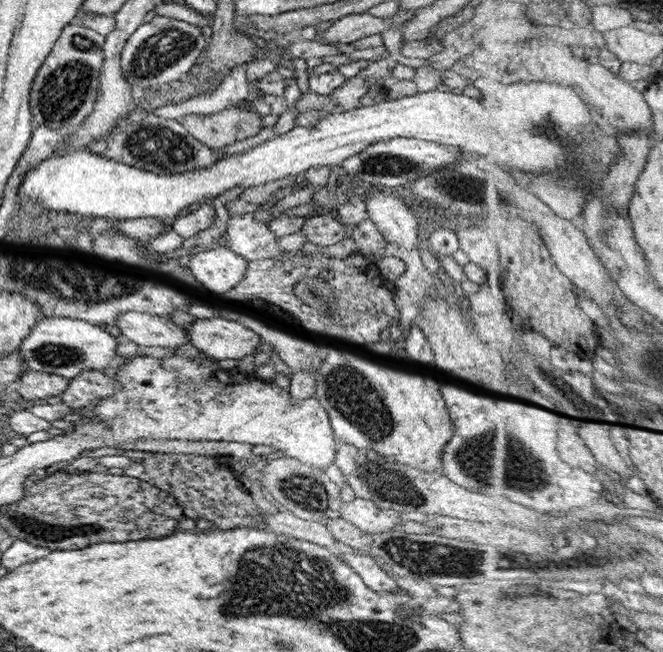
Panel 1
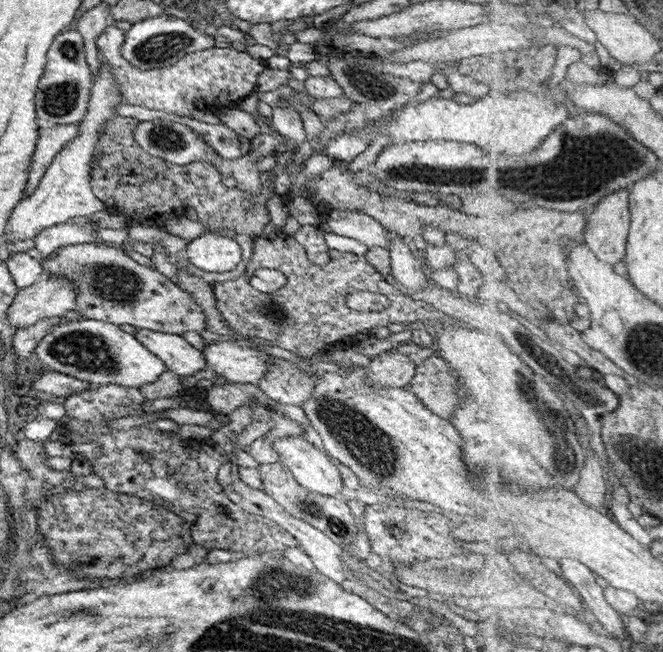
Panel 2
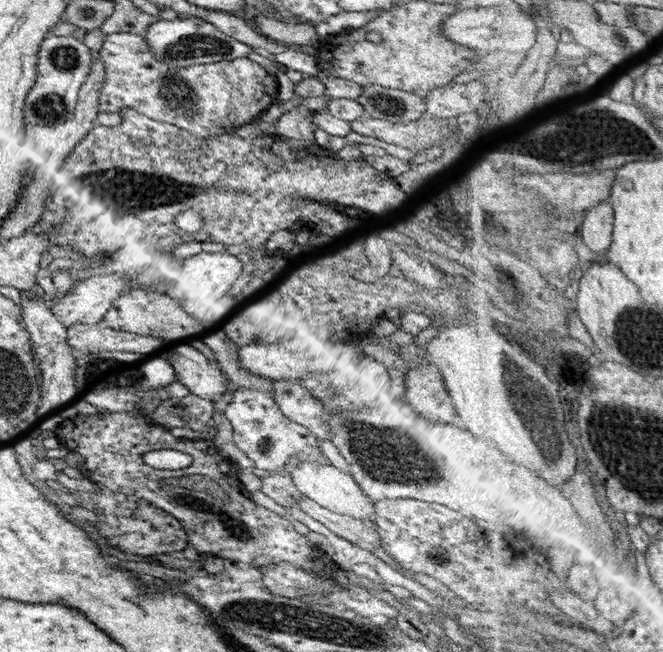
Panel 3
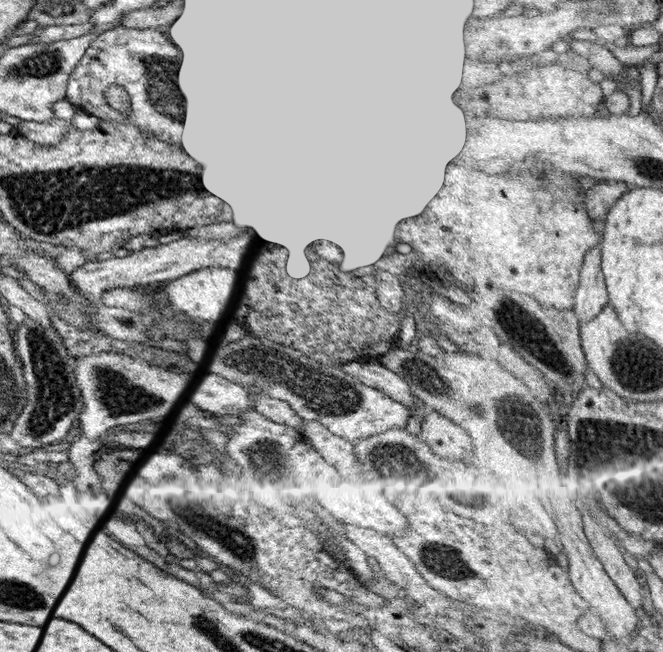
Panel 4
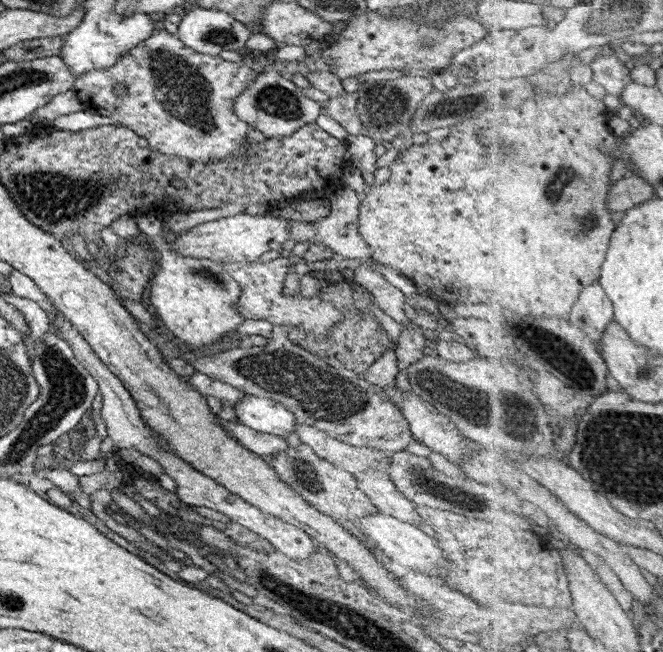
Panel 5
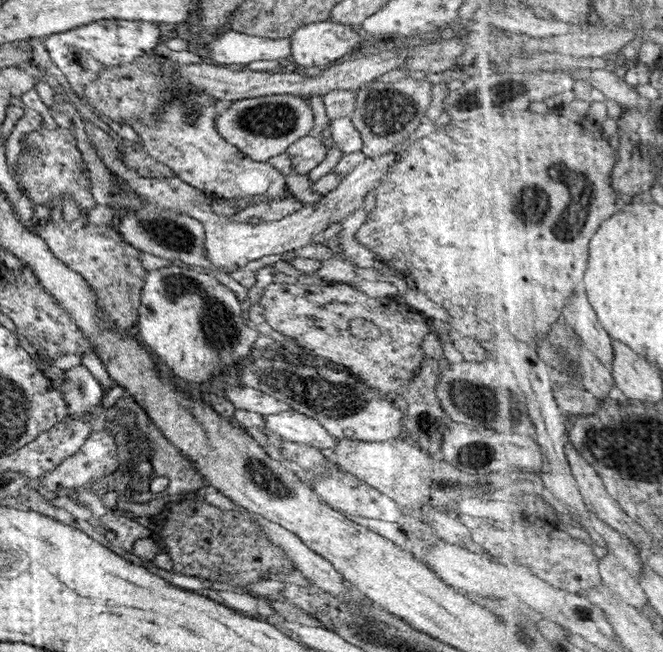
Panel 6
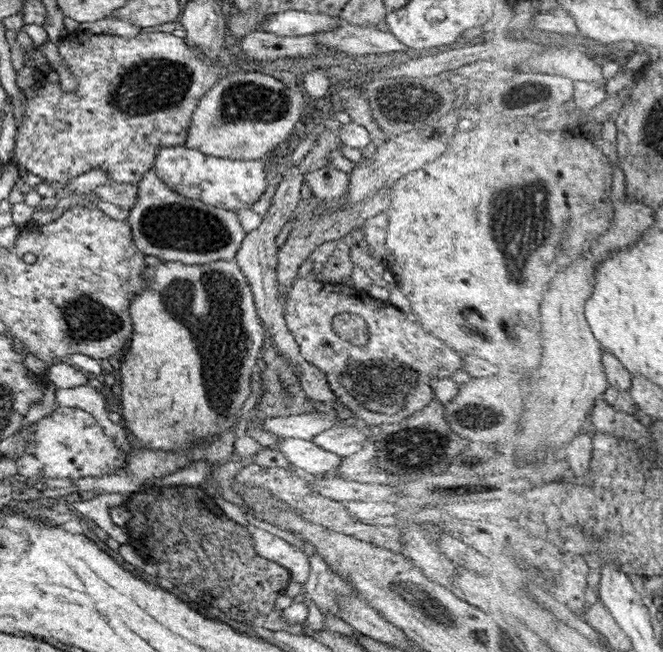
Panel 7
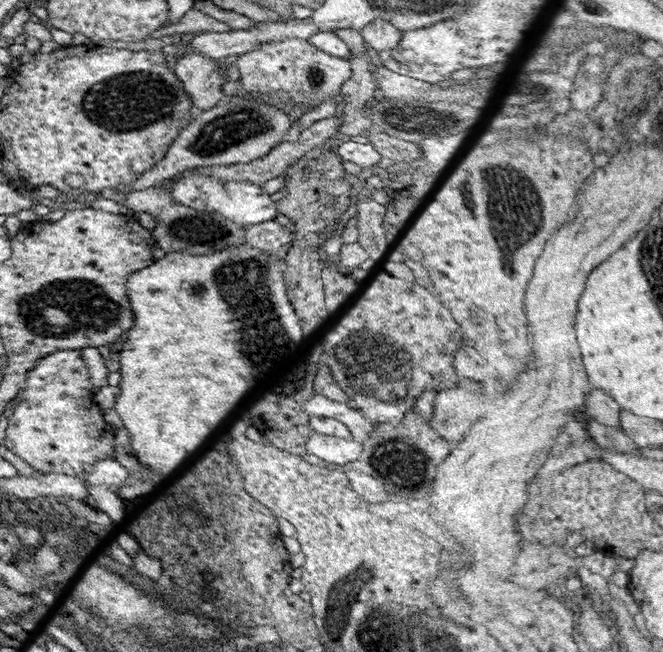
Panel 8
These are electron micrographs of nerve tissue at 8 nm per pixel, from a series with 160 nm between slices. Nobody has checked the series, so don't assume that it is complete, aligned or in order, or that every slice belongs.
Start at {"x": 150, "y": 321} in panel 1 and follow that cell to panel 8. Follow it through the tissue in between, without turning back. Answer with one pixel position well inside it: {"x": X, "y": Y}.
{"x": 329, "y": 449}

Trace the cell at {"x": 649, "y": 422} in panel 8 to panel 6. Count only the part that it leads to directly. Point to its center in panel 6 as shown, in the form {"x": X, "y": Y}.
{"x": 640, "y": 380}

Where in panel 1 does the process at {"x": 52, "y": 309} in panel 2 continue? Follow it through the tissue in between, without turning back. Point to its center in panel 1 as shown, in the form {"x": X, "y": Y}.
{"x": 5, "y": 322}

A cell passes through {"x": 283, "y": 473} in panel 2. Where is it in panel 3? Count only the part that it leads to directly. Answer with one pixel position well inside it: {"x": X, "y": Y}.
{"x": 364, "y": 537}

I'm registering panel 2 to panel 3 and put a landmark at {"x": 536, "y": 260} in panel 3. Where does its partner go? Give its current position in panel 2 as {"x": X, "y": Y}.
{"x": 543, "y": 286}

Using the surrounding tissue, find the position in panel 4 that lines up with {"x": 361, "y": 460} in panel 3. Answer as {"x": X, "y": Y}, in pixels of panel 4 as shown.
{"x": 355, "y": 464}

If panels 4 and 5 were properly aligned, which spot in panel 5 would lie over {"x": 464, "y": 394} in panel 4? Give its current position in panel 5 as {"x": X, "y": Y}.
{"x": 468, "y": 391}

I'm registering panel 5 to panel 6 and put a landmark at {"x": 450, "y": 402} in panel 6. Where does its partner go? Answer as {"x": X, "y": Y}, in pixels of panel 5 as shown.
{"x": 438, "y": 407}

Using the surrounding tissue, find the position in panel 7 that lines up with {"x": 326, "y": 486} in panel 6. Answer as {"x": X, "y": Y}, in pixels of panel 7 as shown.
{"x": 313, "y": 497}

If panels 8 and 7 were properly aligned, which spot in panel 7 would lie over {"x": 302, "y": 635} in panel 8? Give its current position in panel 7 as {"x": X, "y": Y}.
{"x": 305, "y": 643}

